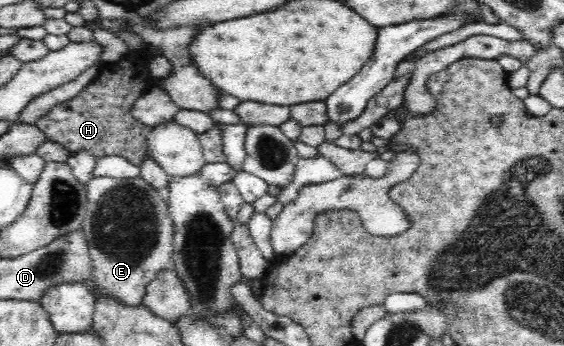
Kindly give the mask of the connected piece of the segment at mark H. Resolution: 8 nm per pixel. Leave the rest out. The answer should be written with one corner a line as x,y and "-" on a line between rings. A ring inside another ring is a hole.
160,48
128,52
119,62
110,62
109,71
99,73
76,97
63,101
35,122
50,141
62,144
70,154
89,151
96,159
107,155
125,157
139,166
149,157
147,137
153,127
144,125
131,115
134,102
152,87
155,80
148,70
148,60
162,55

